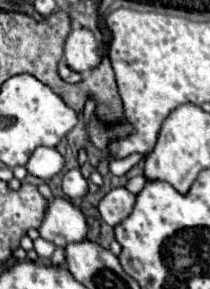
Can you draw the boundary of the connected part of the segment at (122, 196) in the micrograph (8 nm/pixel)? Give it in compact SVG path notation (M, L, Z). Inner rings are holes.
M121 186L121 188L113 188L111 192L107 192L97 208L101 212L101 218L109 226L117 226L131 214L133 206L135 206L135 194L131 194L127 188Z

